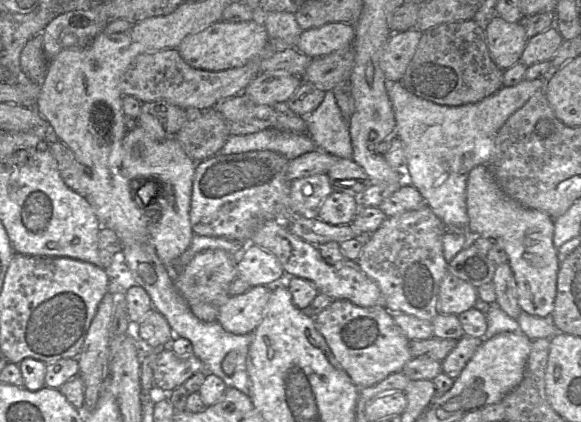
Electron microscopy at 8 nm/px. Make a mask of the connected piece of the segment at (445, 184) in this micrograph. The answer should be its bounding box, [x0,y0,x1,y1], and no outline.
[386,77,547,231]

